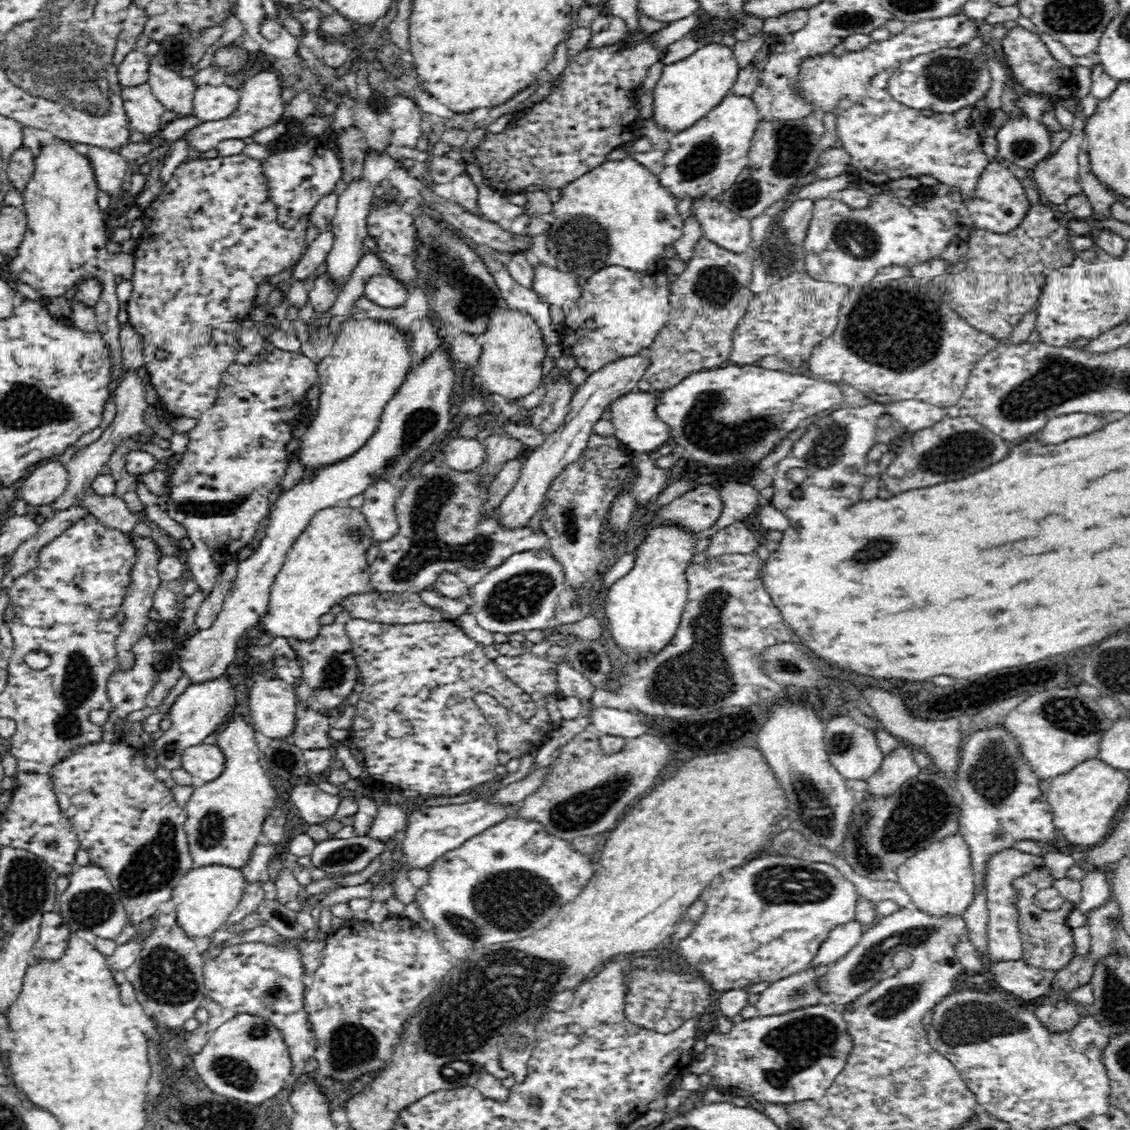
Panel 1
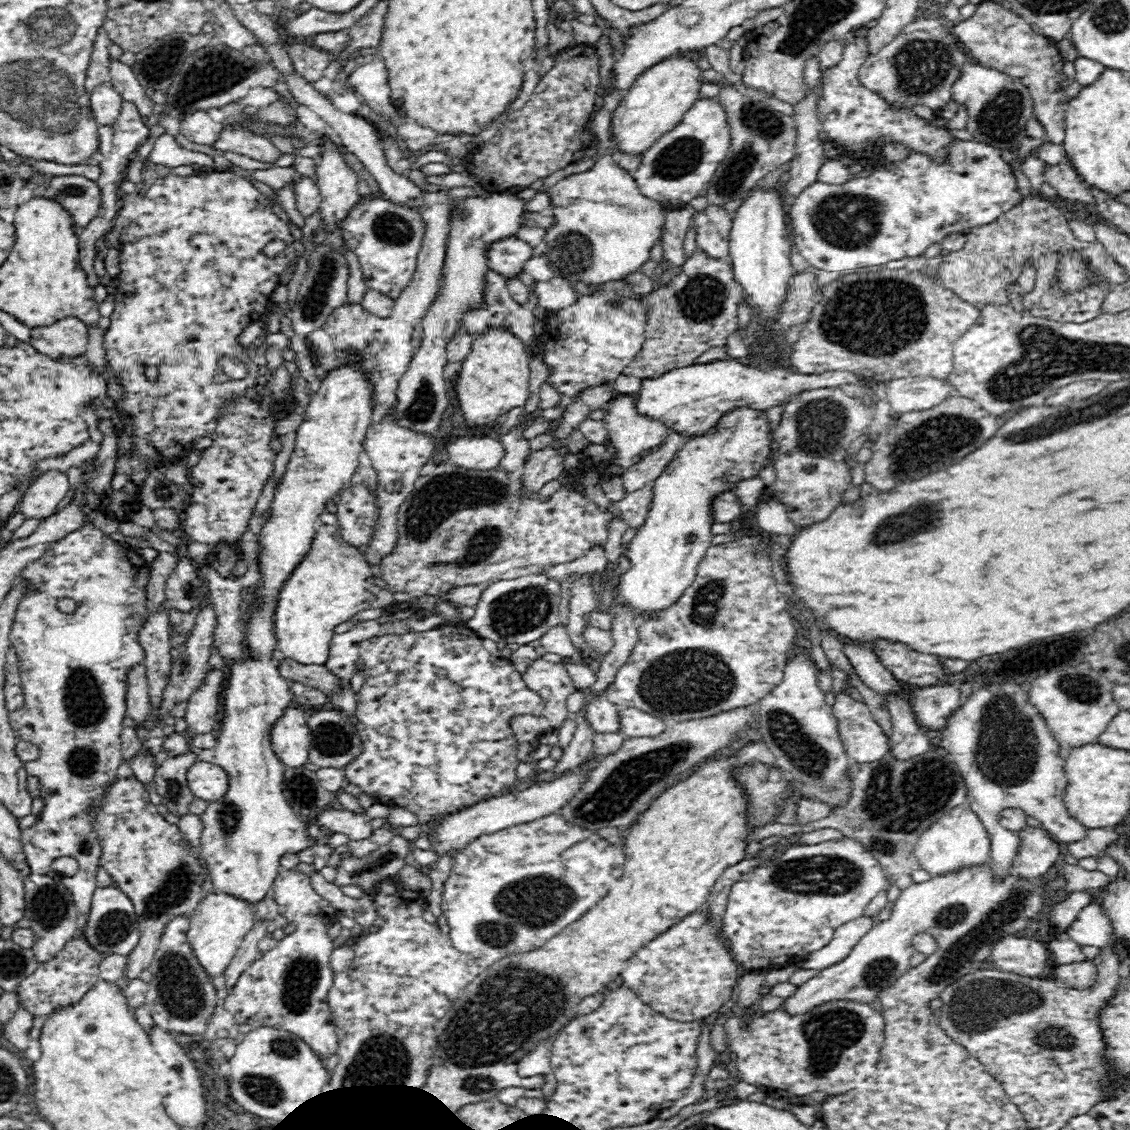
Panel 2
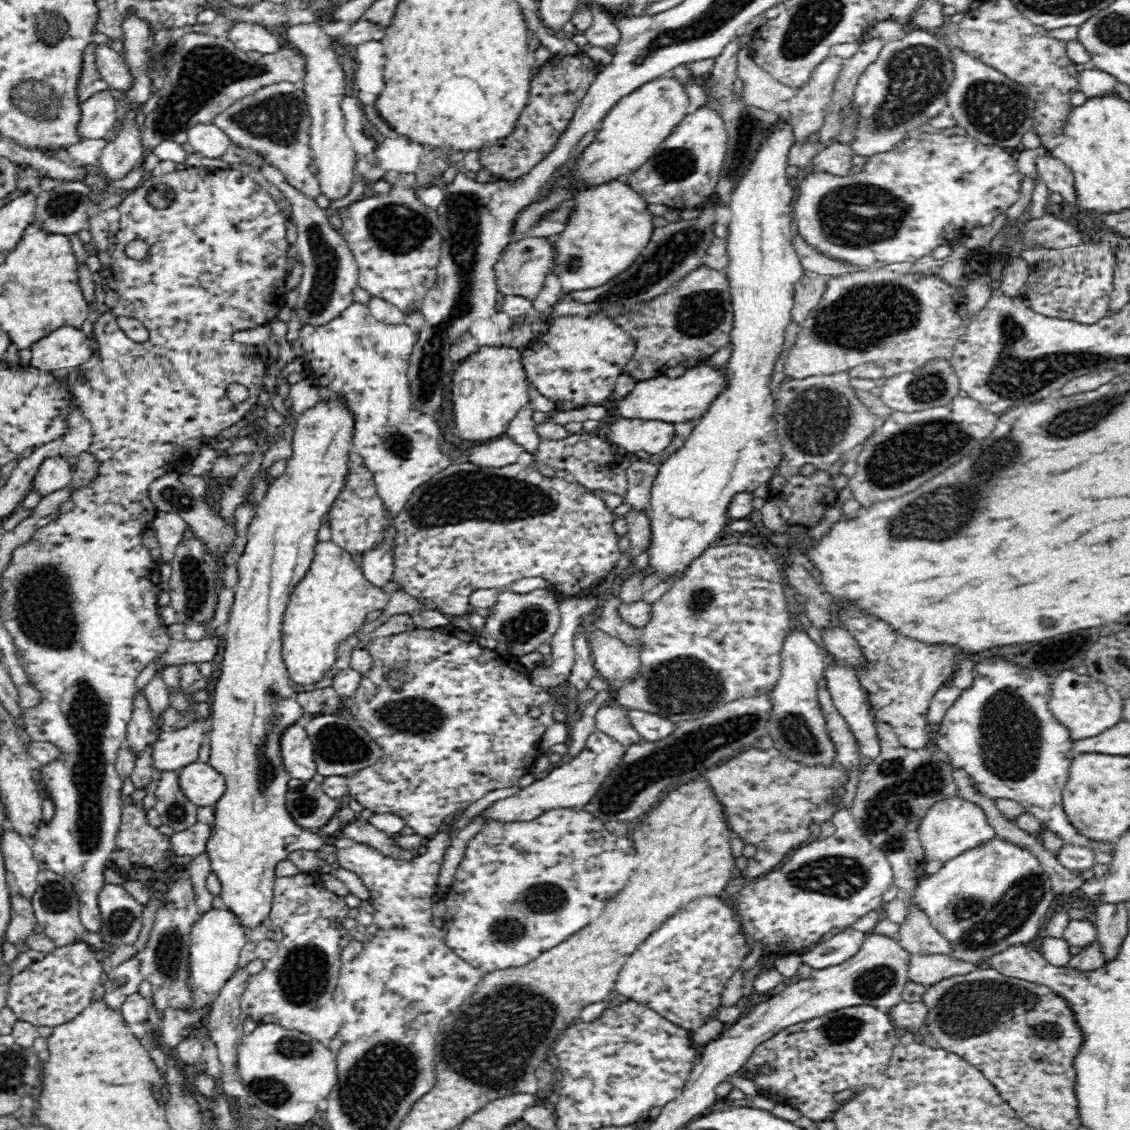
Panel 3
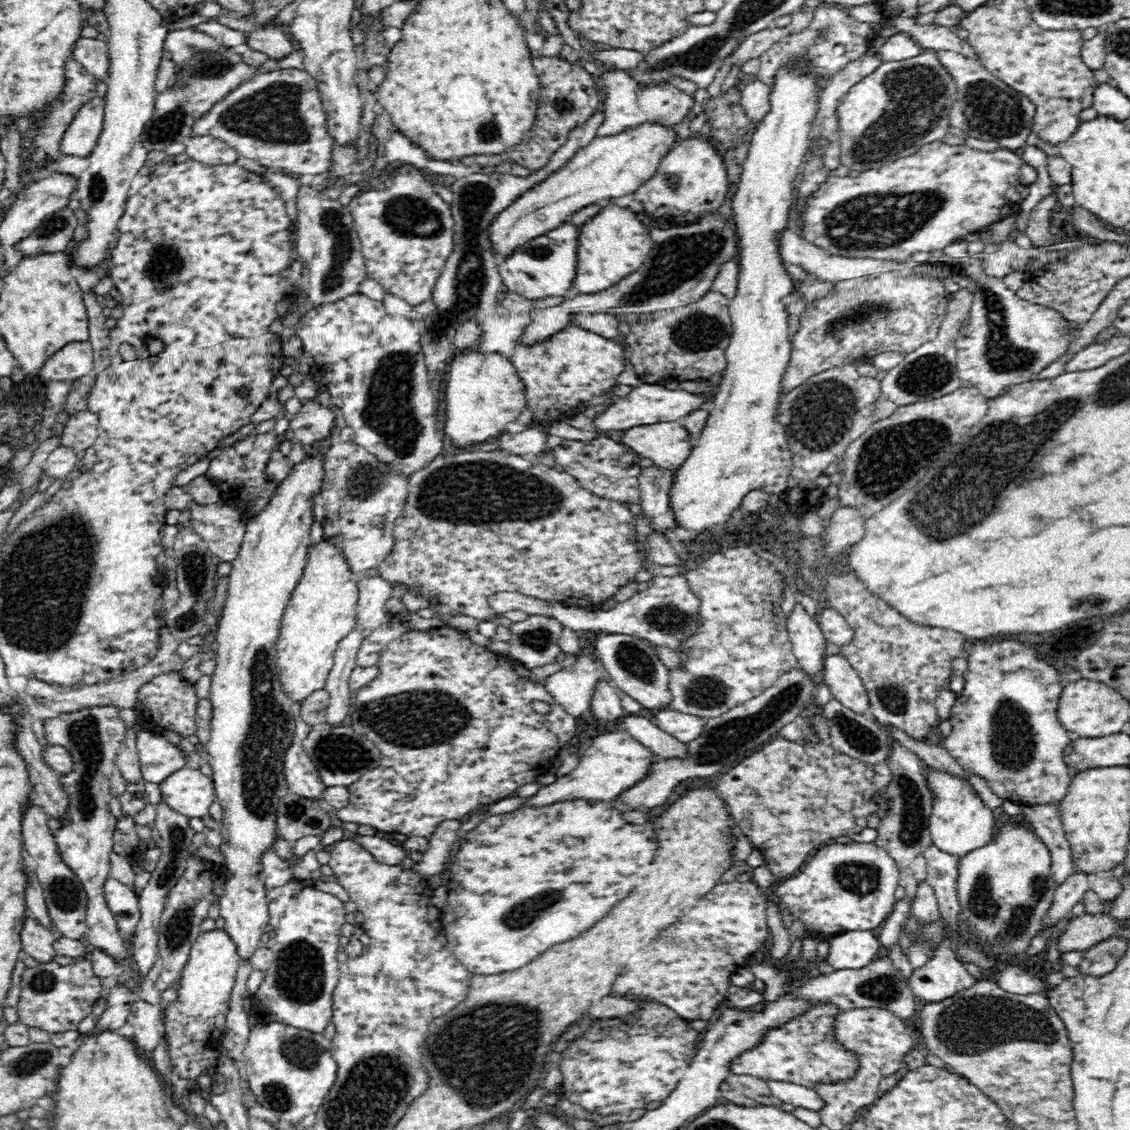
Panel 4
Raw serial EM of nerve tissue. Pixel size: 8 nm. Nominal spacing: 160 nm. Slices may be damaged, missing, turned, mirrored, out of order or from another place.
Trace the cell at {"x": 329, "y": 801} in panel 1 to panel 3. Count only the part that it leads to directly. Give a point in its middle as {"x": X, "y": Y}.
{"x": 359, "y": 831}

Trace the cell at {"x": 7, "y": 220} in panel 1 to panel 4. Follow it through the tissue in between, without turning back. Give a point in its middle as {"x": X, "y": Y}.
{"x": 42, "y": 198}

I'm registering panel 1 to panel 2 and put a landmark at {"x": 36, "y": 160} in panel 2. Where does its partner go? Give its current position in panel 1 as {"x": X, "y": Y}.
{"x": 56, "y": 136}

